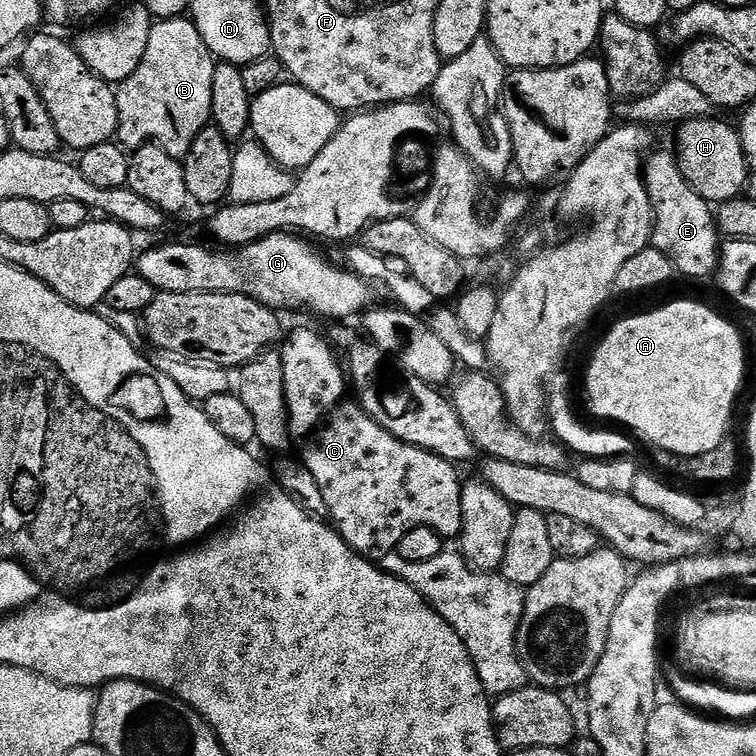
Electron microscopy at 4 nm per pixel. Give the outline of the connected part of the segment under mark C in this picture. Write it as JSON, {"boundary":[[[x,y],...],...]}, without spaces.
{"boundary":[[[296,328],[289,336],[287,333],[279,353],[294,448],[300,451],[299,463],[314,474],[318,490],[322,490],[322,498],[328,507],[328,516],[340,537],[359,556],[373,562],[383,561],[386,554],[395,552],[398,542],[402,542],[402,538],[415,528],[426,527],[445,538],[459,537],[464,489],[461,469],[446,458],[438,458],[438,454],[430,454],[394,438],[390,430],[368,416],[350,391],[346,368],[337,349],[325,337],[324,340],[312,328]]]}

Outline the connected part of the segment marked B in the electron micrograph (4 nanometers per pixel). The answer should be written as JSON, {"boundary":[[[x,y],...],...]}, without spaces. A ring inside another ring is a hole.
{"boundary":[[[183,15],[172,19],[157,19],[150,30],[150,42],[146,42],[146,54],[130,78],[121,80],[115,89],[118,102],[118,130],[116,140],[125,149],[135,150],[143,144],[157,144],[166,154],[183,158],[194,146],[194,138],[203,128],[209,127],[212,119],[212,91],[217,59],[206,46],[198,26]]]}

